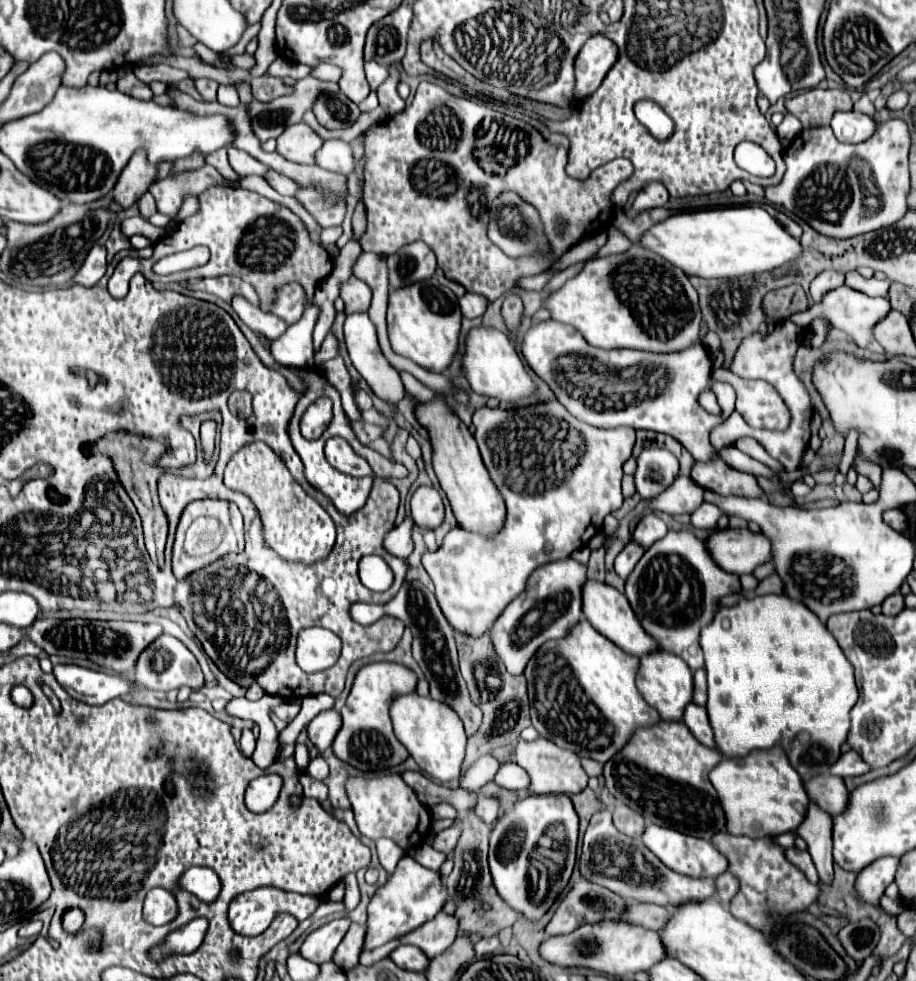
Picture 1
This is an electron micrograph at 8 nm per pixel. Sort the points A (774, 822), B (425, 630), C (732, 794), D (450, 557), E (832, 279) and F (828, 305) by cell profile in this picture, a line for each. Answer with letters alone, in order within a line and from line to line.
A C
B
D
E
F

